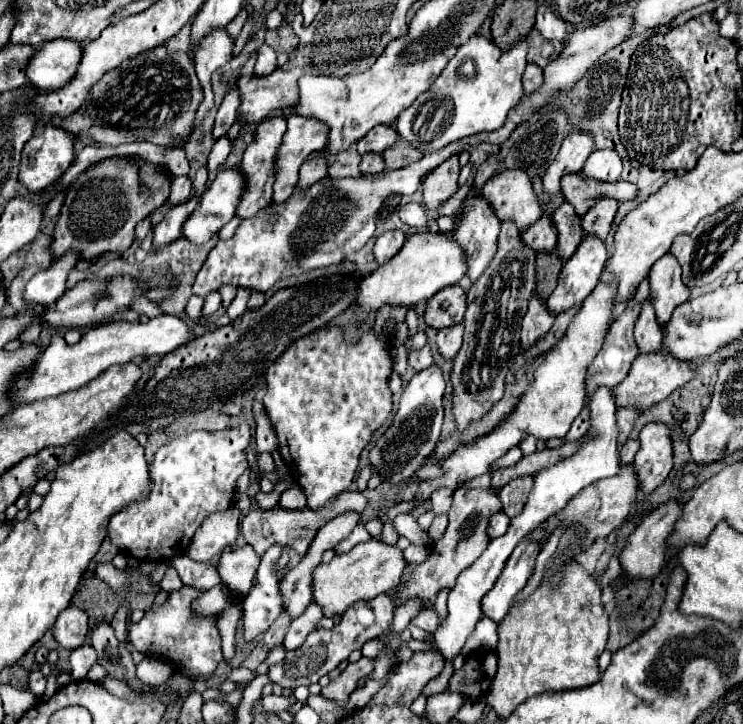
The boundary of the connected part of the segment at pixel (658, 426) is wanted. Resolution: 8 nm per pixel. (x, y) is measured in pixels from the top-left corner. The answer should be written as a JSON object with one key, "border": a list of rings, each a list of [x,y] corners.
{"border":[[[646,423],[640,431],[640,449],[634,459],[642,493],[652,493],[666,481],[672,459],[672,429],[666,423]]]}

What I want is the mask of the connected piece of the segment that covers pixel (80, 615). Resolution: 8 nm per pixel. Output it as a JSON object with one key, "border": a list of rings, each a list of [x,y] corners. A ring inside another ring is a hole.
{"border":[[[70,605],[68,609],[64,609],[58,615],[52,631],[54,631],[54,639],[64,649],[76,649],[76,647],[84,645],[84,641],[90,633],[88,613],[76,605]]]}

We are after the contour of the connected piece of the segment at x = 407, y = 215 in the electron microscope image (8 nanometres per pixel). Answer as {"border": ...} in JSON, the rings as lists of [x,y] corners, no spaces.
{"border":[[[406,203],[400,207],[400,219],[402,223],[416,227],[416,229],[426,229],[428,227],[428,217],[426,211],[422,209],[420,203]]]}

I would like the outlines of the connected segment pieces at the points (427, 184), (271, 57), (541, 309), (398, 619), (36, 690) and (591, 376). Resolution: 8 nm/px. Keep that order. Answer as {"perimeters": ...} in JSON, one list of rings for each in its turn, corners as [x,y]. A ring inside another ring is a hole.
{"perimeters":[[[[452,155],[424,177],[422,189],[424,189],[424,203],[428,209],[436,209],[442,201],[450,199],[458,191],[456,185],[458,173],[460,173],[458,155]]],[[[262,45],[258,49],[258,61],[256,61],[256,75],[270,75],[276,69],[276,51],[268,45]]],[[[530,297],[528,313],[522,321],[522,347],[530,347],[538,337],[546,335],[556,319],[556,313],[540,297]]],[[[406,599],[406,603],[402,603],[402,605],[396,609],[396,615],[394,615],[394,621],[392,621],[394,631],[402,633],[402,629],[410,623],[410,619],[414,619],[420,611],[422,611],[420,599],[410,599],[410,601]]],[[[32,671],[30,673],[30,691],[34,695],[42,695],[44,687],[46,687],[46,677],[40,671]]],[[[640,305],[634,307],[632,311],[624,311],[612,325],[600,353],[594,357],[594,361],[588,367],[587,400],[590,400],[600,387],[614,387],[626,377],[630,363],[638,355],[638,345],[634,343],[634,335],[632,335],[632,325],[638,313],[640,313]]]]}

